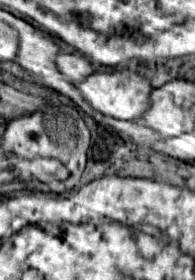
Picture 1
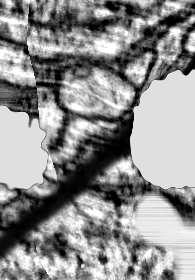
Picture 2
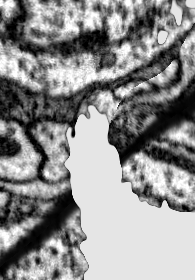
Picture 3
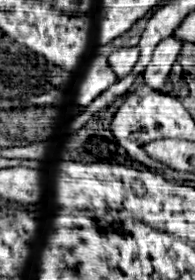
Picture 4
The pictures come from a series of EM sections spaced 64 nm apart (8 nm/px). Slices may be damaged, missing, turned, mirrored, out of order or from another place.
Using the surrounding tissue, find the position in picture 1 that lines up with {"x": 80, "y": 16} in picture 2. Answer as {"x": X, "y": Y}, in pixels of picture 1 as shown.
{"x": 118, "y": 25}

